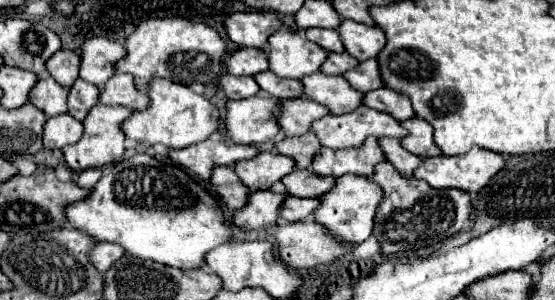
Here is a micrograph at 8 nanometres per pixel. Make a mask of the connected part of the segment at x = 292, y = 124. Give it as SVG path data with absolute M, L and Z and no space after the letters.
M292 98L292 100L282 100L276 118L276 124L280 126L286 136L298 136L310 130L310 124L318 120L320 116L328 114L328 108L306 100L306 98Z

